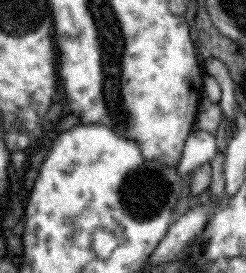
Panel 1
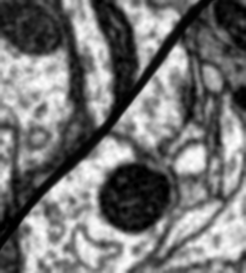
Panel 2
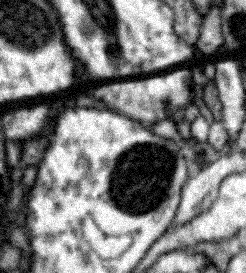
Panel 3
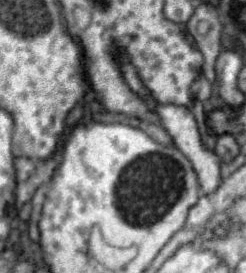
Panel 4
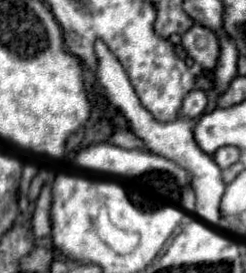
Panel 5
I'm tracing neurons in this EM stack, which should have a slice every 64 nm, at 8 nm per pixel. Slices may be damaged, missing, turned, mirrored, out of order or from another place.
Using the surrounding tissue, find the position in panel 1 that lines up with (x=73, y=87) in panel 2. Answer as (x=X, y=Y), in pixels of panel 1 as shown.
(x=60, y=67)

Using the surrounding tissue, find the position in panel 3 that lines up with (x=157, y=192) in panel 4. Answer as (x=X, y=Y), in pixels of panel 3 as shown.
(x=152, y=178)

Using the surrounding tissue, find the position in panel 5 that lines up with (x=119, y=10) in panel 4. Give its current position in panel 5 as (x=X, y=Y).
(x=113, y=29)

